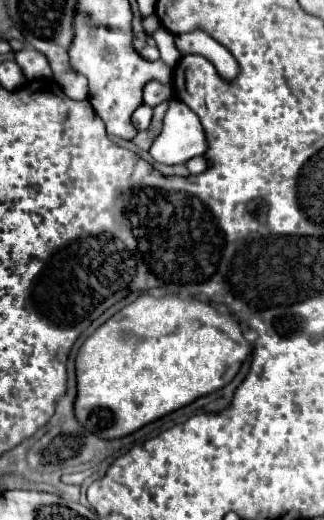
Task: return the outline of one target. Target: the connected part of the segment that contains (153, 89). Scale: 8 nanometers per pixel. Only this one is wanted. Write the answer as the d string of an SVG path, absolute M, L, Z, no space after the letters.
M149 81L145 87L143 87L143 103L149 105L149 107L155 107L163 101L169 101L171 99L171 85L167 83L161 83L161 81Z

